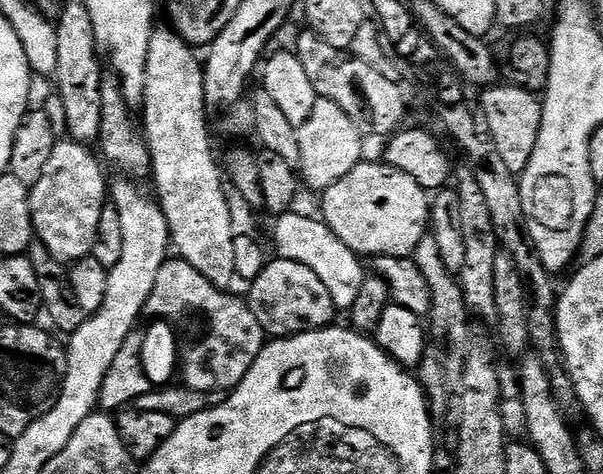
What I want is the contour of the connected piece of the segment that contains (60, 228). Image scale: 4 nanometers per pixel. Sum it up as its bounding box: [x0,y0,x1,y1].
[30,140,110,263]

